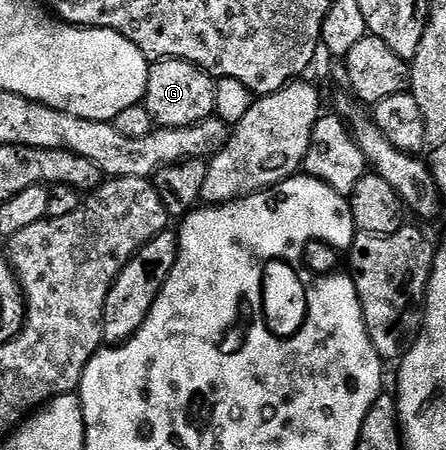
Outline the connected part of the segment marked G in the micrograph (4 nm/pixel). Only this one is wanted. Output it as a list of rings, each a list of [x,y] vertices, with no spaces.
[[[156,60],[150,65],[145,107],[160,128],[184,128],[215,116],[215,80],[187,60]]]

